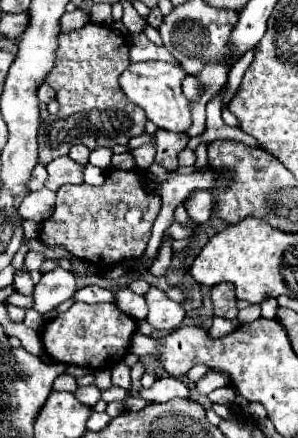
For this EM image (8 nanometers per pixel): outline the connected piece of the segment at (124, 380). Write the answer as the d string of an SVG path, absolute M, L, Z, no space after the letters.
M119 362L117 366L113 366L113 384L115 386L121 386L123 390L129 390L131 388L131 376L129 376L129 368Z

